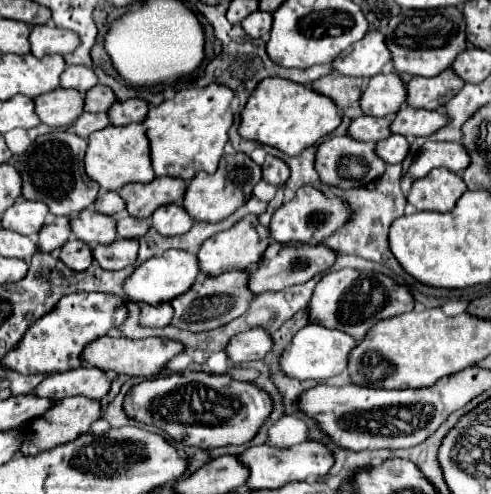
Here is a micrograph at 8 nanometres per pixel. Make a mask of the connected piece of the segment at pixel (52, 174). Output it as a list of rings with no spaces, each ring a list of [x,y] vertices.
[[[61,128],[39,136],[23,156],[23,198],[45,202],[55,216],[71,216],[89,208],[97,198],[99,184],[91,182],[83,170],[85,150],[87,140],[73,134],[73,130]]]

